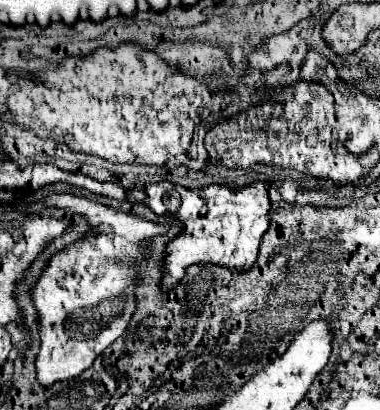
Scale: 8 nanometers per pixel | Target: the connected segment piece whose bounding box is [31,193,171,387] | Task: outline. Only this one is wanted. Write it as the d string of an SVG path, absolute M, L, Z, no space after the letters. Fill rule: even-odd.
M53 193L45 197L43 207L61 207L65 211L85 215L93 227L93 237L85 237L69 245L65 251L57 253L49 261L47 269L43 271L41 279L31 291L35 307L39 311L39 333L41 333L41 351L37 357L37 379L41 385L47 387L57 381L67 381L81 375L115 339L119 339L127 331L127 325L137 305L137 295L135 295L137 269L135 267L149 257L151 241L159 235L165 235L171 229L171 225L153 223L139 215L123 213L107 205L101 205L97 201L69 195L69 193Z

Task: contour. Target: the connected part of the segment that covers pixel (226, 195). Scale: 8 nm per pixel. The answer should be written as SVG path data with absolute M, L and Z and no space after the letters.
M167 181L163 183L153 183L153 185L147 185L145 187L145 193L147 193L147 199L145 203L159 215L169 215L167 211L167 205L163 203L163 197L167 191L177 191L179 197L181 197L181 205L177 209L177 213L173 213L183 225L183 233L179 237L175 237L169 245L167 245L167 259L165 259L165 275L163 275L163 289L169 291L173 289L185 269L189 265L195 265L195 263L215 263L215 265L223 265L223 267L235 267L235 269L249 269L255 261L257 261L257 253L259 253L259 245L261 245L261 237L265 235L265 231L269 229L269 211L271 211L271 205L267 205L269 201L269 189L265 189L263 185L265 181L253 181L251 185L247 187L227 187L227 185L219 185L219 183L213 183L213 185L207 185L203 189L185 189L185 187L179 187L179 185L169 185Z

